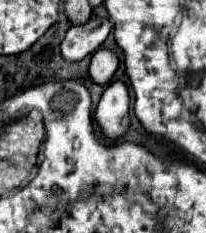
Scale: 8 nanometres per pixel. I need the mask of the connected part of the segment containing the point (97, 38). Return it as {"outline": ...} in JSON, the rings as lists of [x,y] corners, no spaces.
{"outline":[[[103,18],[101,24],[97,28],[93,28],[89,34],[87,32],[77,32],[77,26],[71,26],[61,42],[61,54],[65,60],[75,62],[75,60],[83,60],[85,56],[93,54],[107,38],[107,34],[111,32],[111,20]]]}

